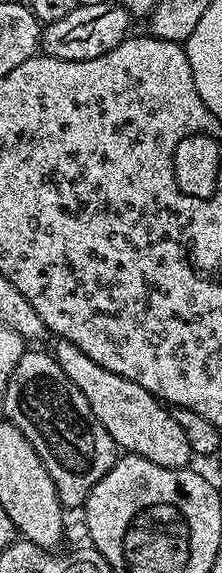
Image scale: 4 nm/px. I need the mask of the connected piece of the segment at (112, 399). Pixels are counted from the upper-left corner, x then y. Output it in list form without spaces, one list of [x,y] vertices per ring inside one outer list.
[[[59,339],[54,342],[53,356],[61,371],[69,375],[69,379],[89,399],[89,407],[93,415],[109,431],[116,446],[124,454],[132,453],[141,459],[149,459],[149,463],[157,463],[157,467],[170,469],[186,469],[193,456],[185,434],[177,424],[174,412],[159,398],[154,397],[145,387],[137,387],[129,379],[121,375],[113,375],[113,371],[105,371],[99,363],[93,363],[87,355],[73,343]]]

